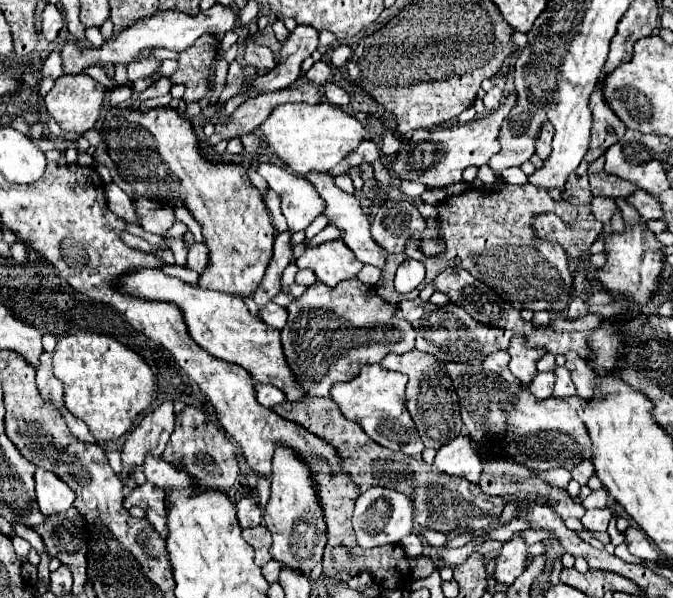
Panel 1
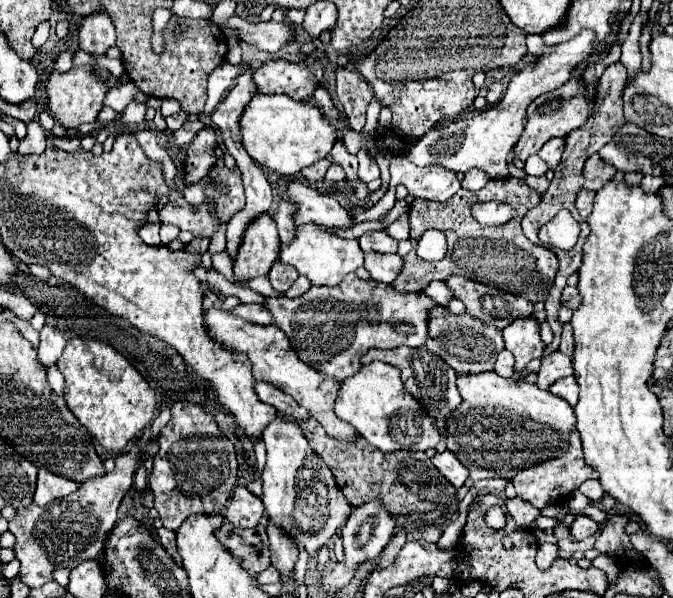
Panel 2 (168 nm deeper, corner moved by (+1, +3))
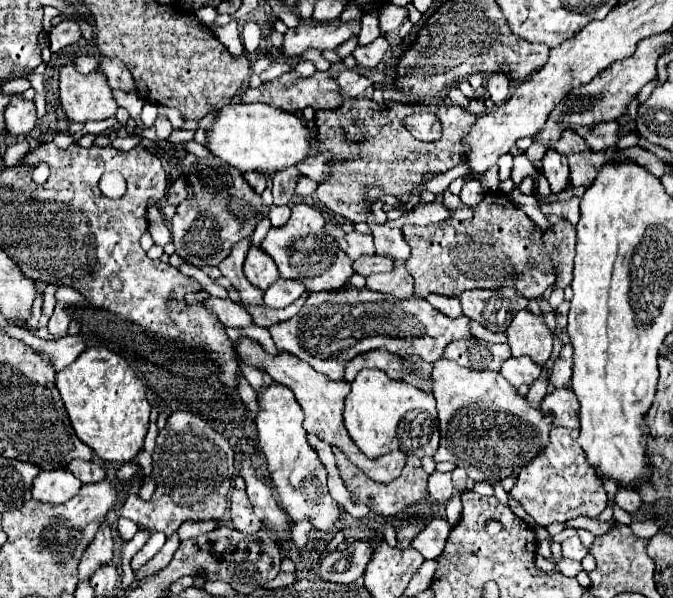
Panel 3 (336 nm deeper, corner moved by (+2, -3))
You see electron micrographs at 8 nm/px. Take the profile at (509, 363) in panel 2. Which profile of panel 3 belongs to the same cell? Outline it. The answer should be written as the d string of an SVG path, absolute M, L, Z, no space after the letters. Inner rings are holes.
M521 356L521 358L509 358L503 362L501 374L505 376L505 380L513 386L521 386L521 384L533 384L543 372L541 364L535 364L529 356Z

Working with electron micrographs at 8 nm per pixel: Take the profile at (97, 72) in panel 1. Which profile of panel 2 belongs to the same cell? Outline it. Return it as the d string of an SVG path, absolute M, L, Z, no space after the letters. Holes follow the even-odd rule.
M133 82L126 83L109 90L104 99L104 105L111 107L117 114L120 114L130 102L138 88Z

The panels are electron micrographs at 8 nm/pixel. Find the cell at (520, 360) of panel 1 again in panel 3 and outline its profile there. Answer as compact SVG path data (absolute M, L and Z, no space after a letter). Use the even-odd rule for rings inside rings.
M527 308L517 312L507 328L507 336L513 356L529 356L537 364L545 364L551 356L553 334L547 328L545 318L531 314Z

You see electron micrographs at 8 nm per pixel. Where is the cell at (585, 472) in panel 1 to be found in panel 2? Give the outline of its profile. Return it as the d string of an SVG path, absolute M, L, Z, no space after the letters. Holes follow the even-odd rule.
M578 432L570 434L570 446L568 446L568 454L562 458L554 458L542 464L534 464L524 472L518 472L512 480L518 498L530 502L532 506L536 506L538 510L550 506L550 504L558 504L564 502L574 490L578 490L578 486L588 480L588 478L598 478L598 472L594 472L582 456L582 444L580 444L580 436Z

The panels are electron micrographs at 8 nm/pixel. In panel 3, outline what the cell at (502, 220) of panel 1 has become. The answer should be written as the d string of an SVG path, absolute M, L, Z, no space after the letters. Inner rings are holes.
M445 192L445 206L451 208L451 218L441 224L429 226L403 226L403 238L411 246L411 256L407 260L407 270L415 278L415 296L425 298L427 294L459 296L463 290L473 288L503 288L515 286L525 298L541 298L543 292L553 286L557 270L543 246L543 230L535 226L529 216L505 200L501 206L499 194L487 194L475 208L465 206L457 196Z

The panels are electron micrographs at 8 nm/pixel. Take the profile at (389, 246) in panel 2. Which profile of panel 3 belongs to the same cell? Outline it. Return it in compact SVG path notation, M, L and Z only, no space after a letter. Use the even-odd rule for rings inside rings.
M375 254L375 256L365 256L365 258L355 260L353 262L353 270L367 278L369 274L375 274L375 272L393 270L393 262L389 262L389 258L381 258L379 254Z

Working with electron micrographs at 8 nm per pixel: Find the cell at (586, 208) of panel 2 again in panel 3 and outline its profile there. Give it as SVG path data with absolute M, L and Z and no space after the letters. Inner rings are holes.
M577 196L571 198L571 200L567 200L567 202L559 202L559 200L557 202L545 202L545 200L539 200L539 206L541 206L541 212L545 216L549 216L549 214L561 214L573 226L579 220L579 198Z

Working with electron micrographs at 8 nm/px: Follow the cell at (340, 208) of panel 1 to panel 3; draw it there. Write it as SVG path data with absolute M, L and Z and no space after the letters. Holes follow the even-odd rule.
M397 266L385 274L367 276L367 288L373 292L389 294L397 300L413 298L413 276L407 272L405 266Z

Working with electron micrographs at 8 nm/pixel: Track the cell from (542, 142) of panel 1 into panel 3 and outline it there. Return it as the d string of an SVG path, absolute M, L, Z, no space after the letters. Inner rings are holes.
M547 150L547 154L543 156L543 166L545 166L545 178L551 184L551 190L563 192L569 186L569 166L567 166L567 158L557 154L555 150Z

